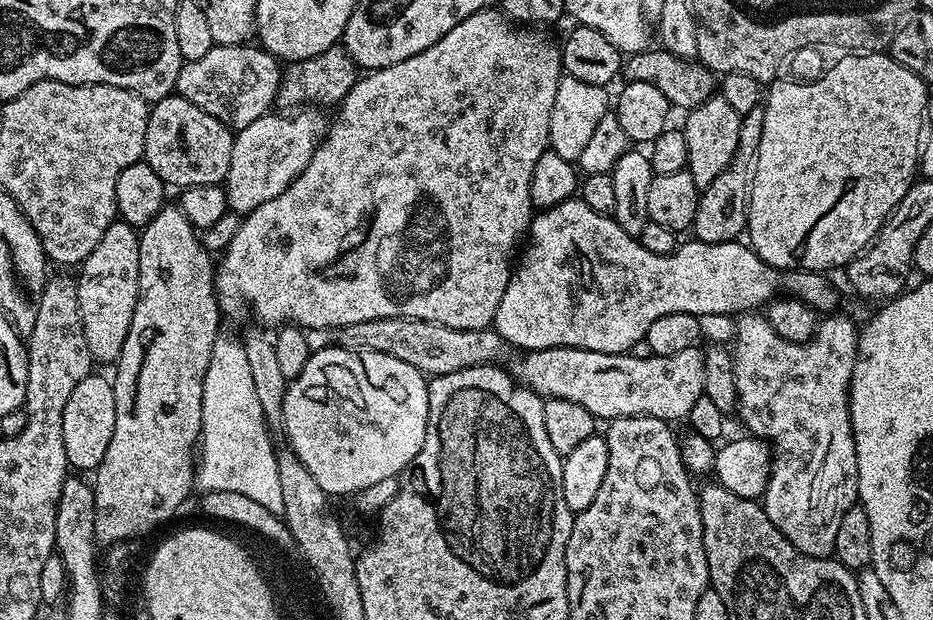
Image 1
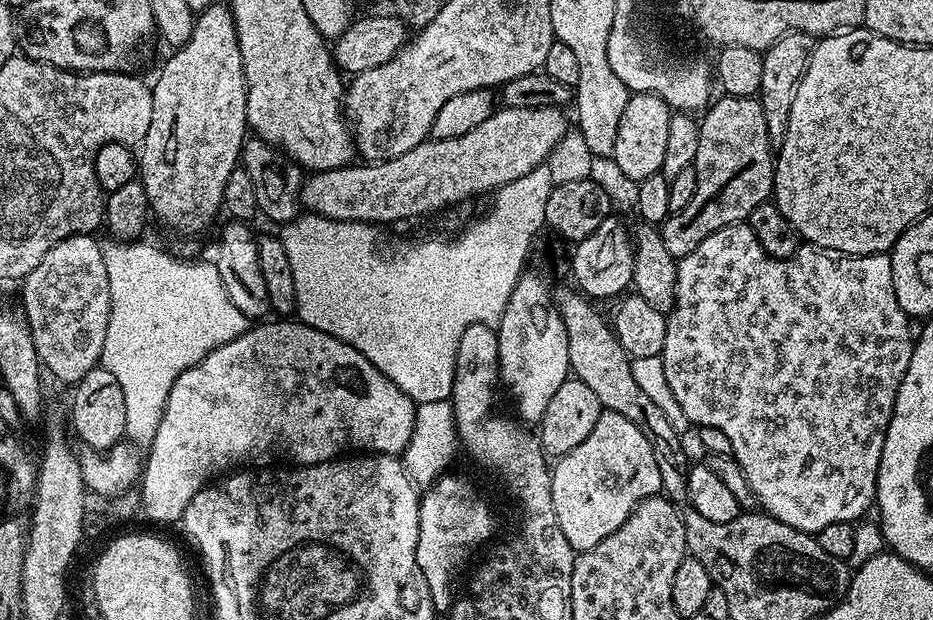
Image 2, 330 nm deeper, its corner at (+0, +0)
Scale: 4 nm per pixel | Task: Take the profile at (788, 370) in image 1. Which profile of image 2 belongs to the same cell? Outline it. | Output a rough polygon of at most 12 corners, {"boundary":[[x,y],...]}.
{"boundary":[[748,223],[679,257],[659,354],[757,505],[873,507],[910,366],[891,255]]}

